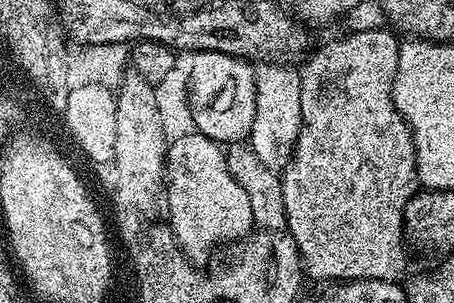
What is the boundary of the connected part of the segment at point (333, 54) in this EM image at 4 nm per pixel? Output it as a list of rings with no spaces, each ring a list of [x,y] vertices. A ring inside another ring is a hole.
[[[380,26],[373,30],[344,35],[344,40],[331,40],[328,44],[321,45],[308,58],[307,65],[302,65],[301,68],[301,126],[295,143],[295,153],[287,161],[286,168],[282,169],[280,184],[281,198],[284,199],[287,215],[286,231],[295,239],[295,244],[299,247],[299,254],[303,258],[303,267],[308,277],[316,276],[317,279],[323,280],[326,276],[332,276],[332,281],[335,282],[342,281],[344,277],[347,280],[358,280],[362,277],[364,280],[398,281],[399,275],[407,268],[408,249],[405,247],[403,215],[405,206],[417,194],[420,183],[411,127],[405,123],[403,115],[395,109],[395,103],[391,97],[393,78],[397,74],[397,58],[401,40],[394,31],[386,32],[385,29],[386,27]]]

